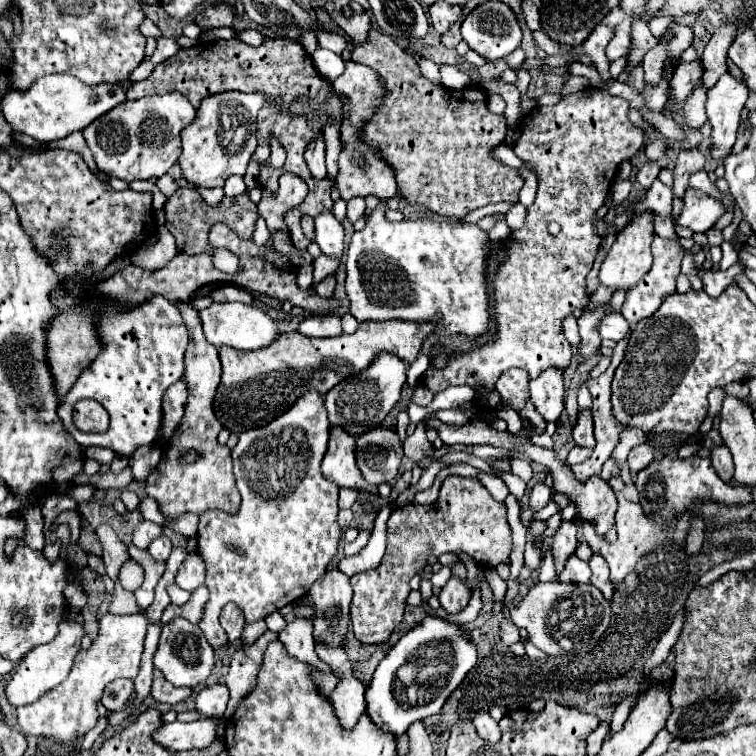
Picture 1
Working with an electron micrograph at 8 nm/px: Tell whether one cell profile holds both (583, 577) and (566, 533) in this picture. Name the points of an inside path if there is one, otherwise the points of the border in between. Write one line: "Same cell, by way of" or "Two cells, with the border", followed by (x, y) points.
Two cells, with the border (558, 581), (559, 574), (562, 573), (562, 571), (565, 569), (565, 564), (568, 562), (568, 559), (575, 554)

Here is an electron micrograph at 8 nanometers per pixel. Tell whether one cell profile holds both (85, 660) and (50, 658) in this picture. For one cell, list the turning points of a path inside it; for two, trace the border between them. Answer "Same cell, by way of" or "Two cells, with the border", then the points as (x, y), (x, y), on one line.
Two cells, with the border (17, 708), (35, 703), (42, 695), (50, 692), (50, 689), (53, 689), (56, 685), (59, 685), (70, 674), (74, 657), (76, 657), (81, 649)

